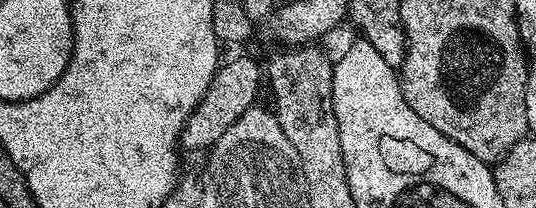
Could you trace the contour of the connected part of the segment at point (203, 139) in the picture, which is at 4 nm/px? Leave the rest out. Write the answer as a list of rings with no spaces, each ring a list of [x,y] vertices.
[[[240,56],[237,60],[221,63],[216,69],[216,77],[210,82],[200,105],[193,110],[186,126],[180,132],[180,144],[187,147],[189,153],[202,151],[207,153],[246,114],[248,108],[257,103],[256,95],[262,88],[262,68],[255,64],[248,56]]]

